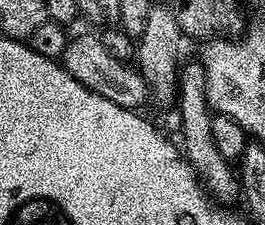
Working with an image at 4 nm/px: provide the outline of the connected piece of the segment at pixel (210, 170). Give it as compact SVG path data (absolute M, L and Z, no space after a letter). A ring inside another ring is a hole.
M199 60L185 61L180 67L180 84L175 107L180 108L180 138L179 145L182 153L188 159L196 177L200 179L209 198L220 204L232 204L232 201L241 197L241 185L237 171L224 159L214 145L212 131L213 109L206 100L206 72ZM220 201L220 202L219 202Z

